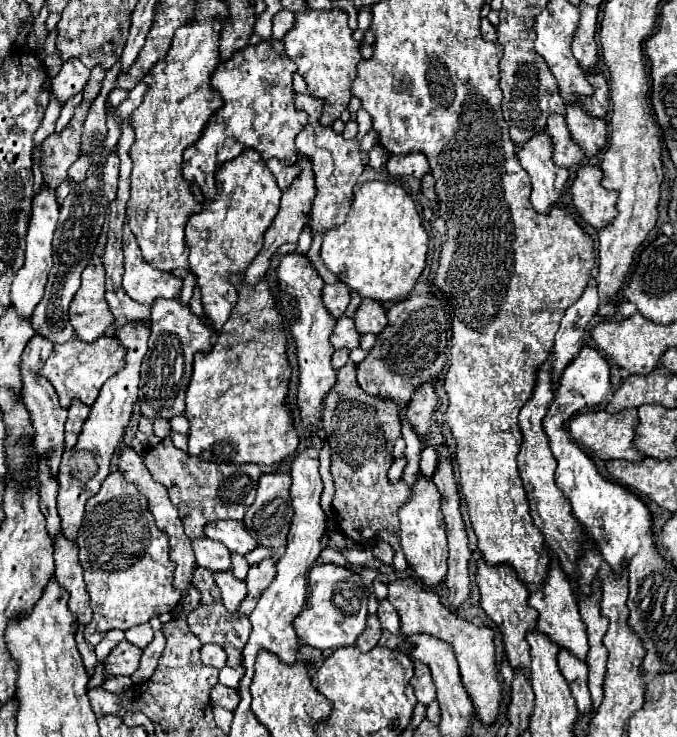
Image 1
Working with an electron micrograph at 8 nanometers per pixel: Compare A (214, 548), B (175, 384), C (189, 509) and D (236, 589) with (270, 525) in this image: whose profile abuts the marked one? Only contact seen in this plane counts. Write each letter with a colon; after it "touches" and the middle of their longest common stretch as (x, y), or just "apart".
A: apart
B: apart
C: touches (254, 499)
D: apart

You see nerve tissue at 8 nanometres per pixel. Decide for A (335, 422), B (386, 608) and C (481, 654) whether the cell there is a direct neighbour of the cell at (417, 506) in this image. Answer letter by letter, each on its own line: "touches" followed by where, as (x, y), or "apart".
A: touches (399, 510)
B: apart
C: touches (424, 585)

